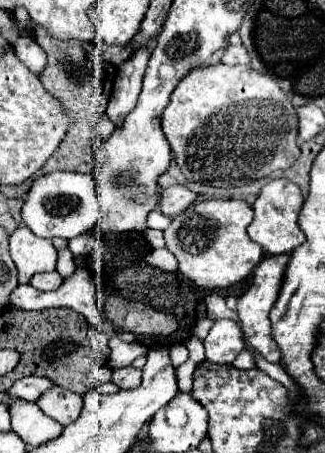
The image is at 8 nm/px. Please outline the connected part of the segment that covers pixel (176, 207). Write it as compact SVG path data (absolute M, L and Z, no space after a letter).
M177 185L177 187L169 187L161 191L159 209L161 213L175 217L177 213L183 213L185 209L189 209L189 205L193 205L195 201L197 201L197 193L191 193L187 187Z

